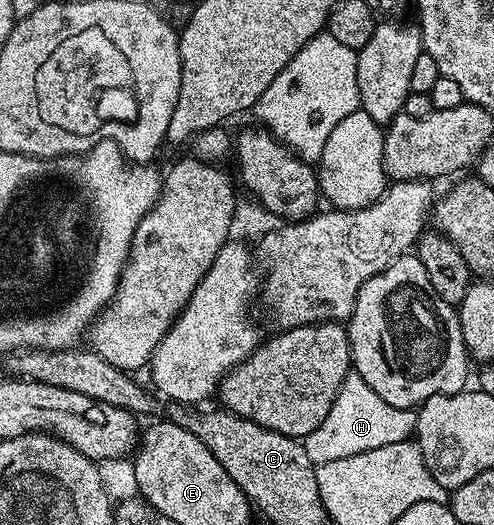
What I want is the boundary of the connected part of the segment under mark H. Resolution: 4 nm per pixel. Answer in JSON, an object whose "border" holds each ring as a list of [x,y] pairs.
{"border":[[[352,370],[344,378],[332,402],[332,410],[328,410],[324,422],[320,422],[320,426],[316,426],[316,430],[312,430],[312,434],[304,438],[307,456],[312,464],[317,466],[324,462],[336,462],[336,458],[352,458],[352,454],[364,454],[364,450],[392,446],[392,442],[410,440],[414,436],[415,419],[415,413],[411,409],[391,406],[388,402],[384,402],[384,398],[380,398],[380,394],[376,394],[376,390],[372,390],[372,386],[368,386],[368,382],[364,382],[364,378],[360,378],[360,374]]]}

